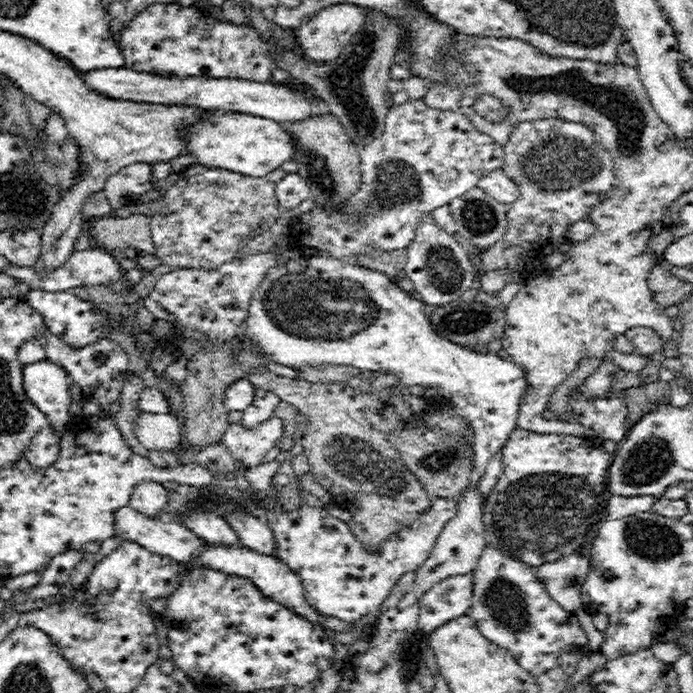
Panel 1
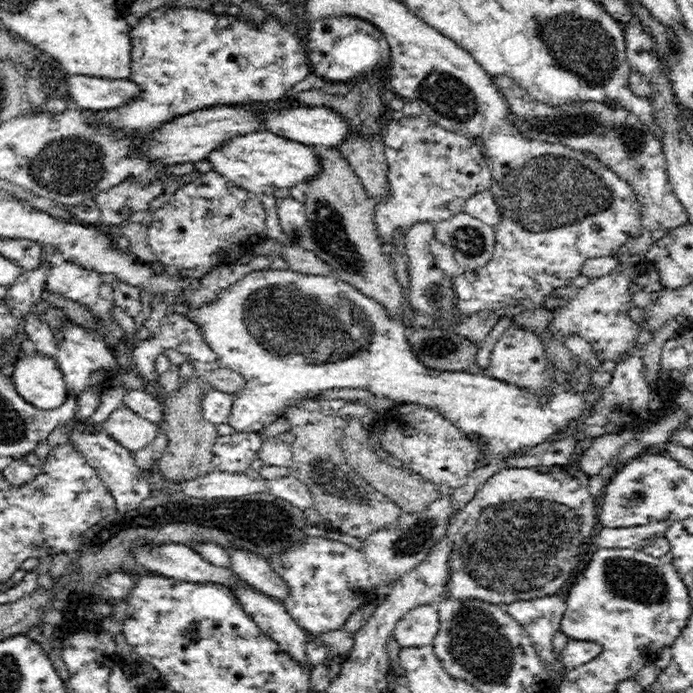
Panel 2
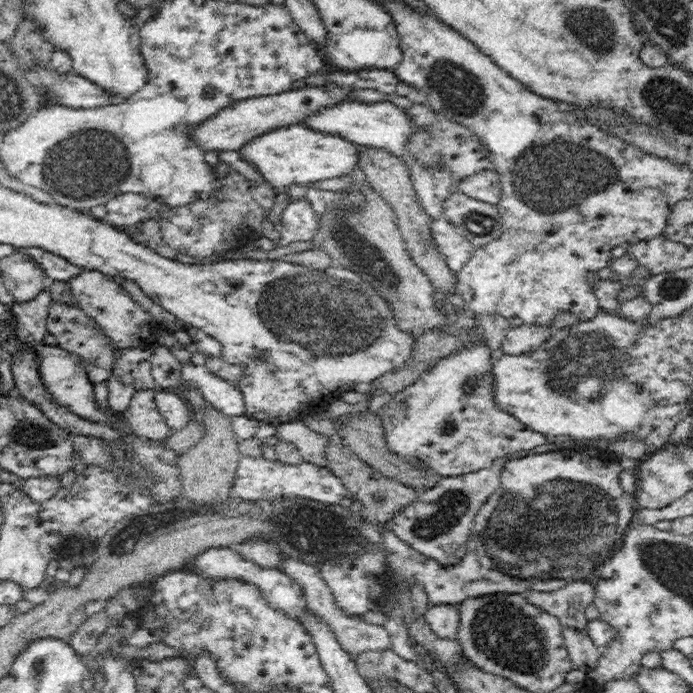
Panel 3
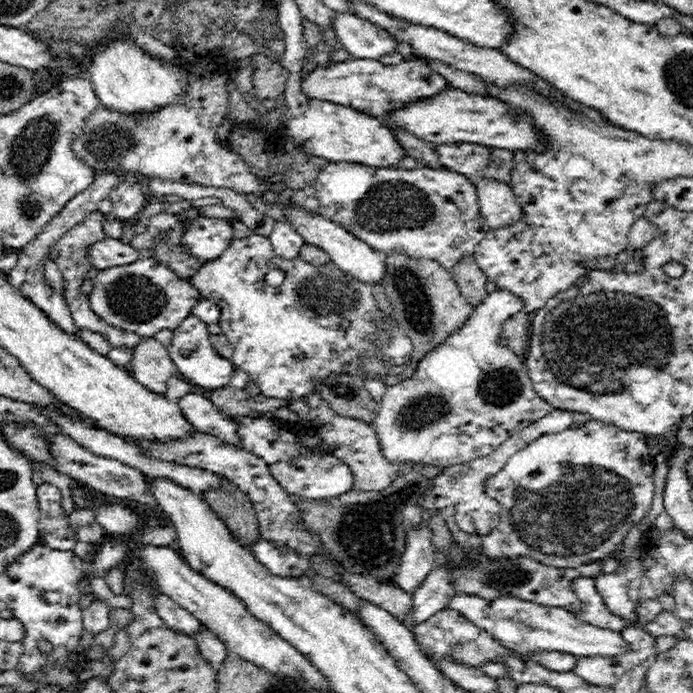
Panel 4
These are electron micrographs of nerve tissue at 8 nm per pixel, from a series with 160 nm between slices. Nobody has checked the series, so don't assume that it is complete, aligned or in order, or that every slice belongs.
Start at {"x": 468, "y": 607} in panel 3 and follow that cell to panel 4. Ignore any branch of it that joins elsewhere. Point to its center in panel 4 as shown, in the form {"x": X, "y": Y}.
{"x": 516, "y": 623}

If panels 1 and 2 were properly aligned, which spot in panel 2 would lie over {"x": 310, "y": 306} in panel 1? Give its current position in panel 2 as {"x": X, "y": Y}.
{"x": 299, "y": 324}

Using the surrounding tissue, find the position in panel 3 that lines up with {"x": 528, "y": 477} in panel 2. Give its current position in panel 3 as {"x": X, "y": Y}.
{"x": 551, "y": 460}

